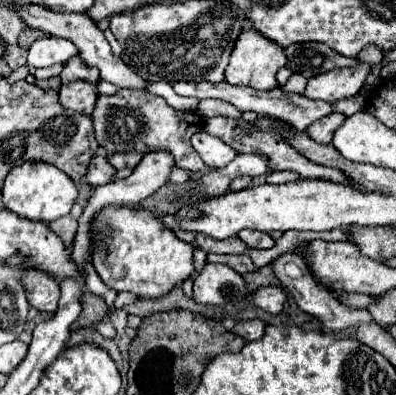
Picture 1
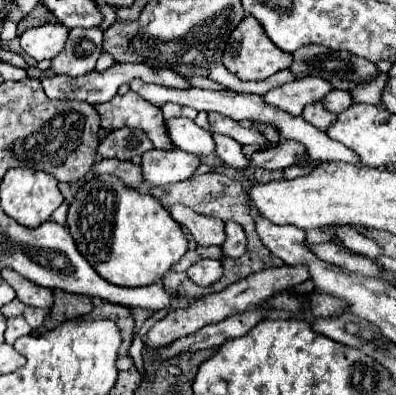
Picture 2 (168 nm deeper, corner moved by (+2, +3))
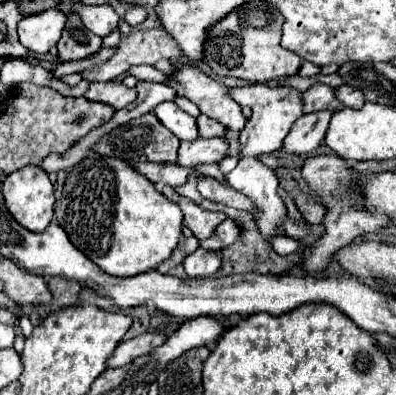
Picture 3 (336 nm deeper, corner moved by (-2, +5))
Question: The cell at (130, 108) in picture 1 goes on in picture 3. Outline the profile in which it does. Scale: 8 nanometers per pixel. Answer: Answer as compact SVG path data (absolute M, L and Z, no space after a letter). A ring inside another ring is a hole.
M93 82L87 88L85 98L103 102L113 106L115 110L121 110L123 106L129 106L137 98L137 90L127 88L123 82Z

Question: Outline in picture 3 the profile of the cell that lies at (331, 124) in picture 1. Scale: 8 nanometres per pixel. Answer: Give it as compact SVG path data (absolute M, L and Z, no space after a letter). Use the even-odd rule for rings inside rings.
M313 84L307 92L303 92L303 112L325 110L325 108L341 108L341 102L335 96L335 90L327 84Z

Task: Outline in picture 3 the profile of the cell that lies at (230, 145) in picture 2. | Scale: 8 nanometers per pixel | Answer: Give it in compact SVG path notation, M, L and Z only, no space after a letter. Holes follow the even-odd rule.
M201 114L201 116L197 118L197 130L199 130L199 136L203 136L203 138L225 136L225 126L221 126L219 122L207 118L205 114Z

